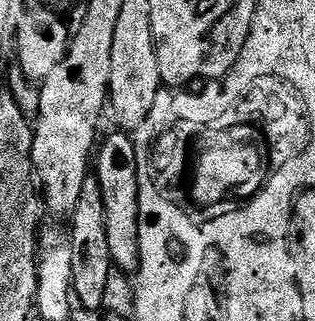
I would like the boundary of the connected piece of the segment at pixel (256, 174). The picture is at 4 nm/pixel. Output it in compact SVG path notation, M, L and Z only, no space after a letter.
M255 124L224 129L200 148L195 158L195 171L189 174L189 198L196 207L219 206L230 198L250 200L263 189L269 177L269 142L258 129L261 130Z

